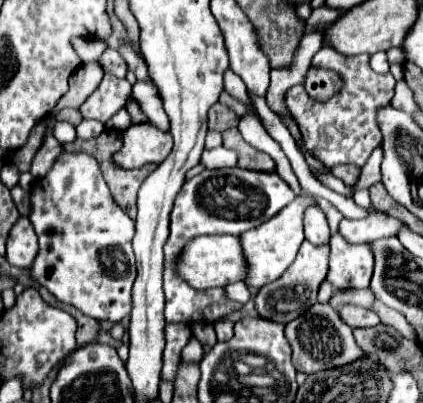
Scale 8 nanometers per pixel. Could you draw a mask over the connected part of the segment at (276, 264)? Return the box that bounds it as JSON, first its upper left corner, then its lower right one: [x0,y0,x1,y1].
[240,194,314,288]

